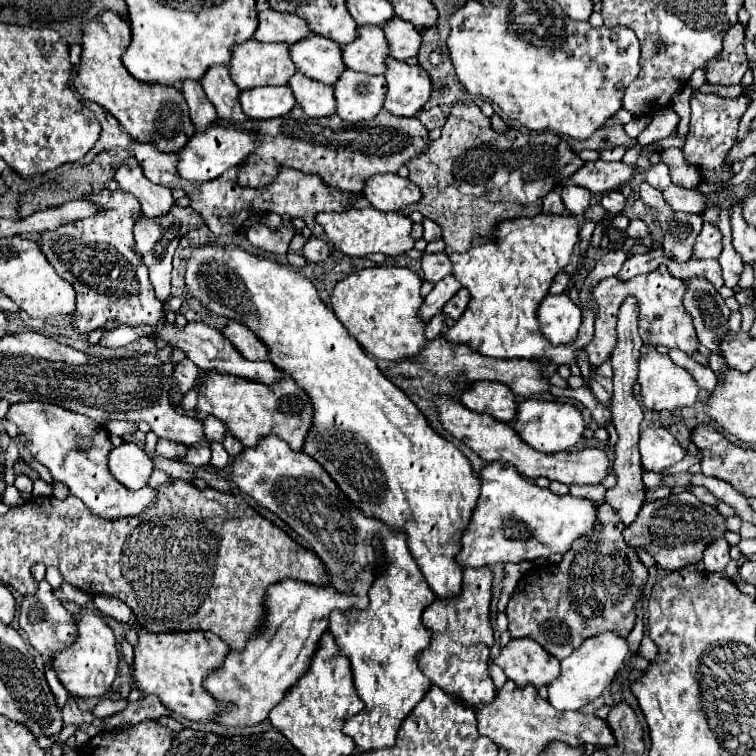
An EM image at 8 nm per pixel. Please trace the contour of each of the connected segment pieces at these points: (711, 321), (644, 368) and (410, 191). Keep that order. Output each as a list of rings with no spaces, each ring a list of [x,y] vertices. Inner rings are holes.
[[[705,277],[687,279],[687,291],[683,305],[691,315],[697,339],[711,353],[719,353],[719,341],[727,335],[729,307],[717,293],[717,289]]]
[[[651,349],[649,353],[639,357],[639,379],[637,383],[641,385],[641,401],[647,409],[653,411],[673,411],[681,407],[691,407],[697,399],[697,383],[695,379],[679,365],[675,365],[667,353],[659,353]]]
[[[371,175],[363,183],[363,197],[379,211],[399,211],[421,199],[421,191],[409,179],[399,175]]]

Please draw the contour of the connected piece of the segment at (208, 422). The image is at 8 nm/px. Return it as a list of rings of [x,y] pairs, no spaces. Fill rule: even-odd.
[[[207,417],[203,423],[203,433],[207,437],[207,441],[219,441],[223,443],[225,439],[225,431],[223,431],[223,423],[215,417]]]

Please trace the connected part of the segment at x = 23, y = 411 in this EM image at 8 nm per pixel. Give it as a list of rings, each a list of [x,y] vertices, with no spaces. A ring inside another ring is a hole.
[[[15,403],[9,407],[5,419],[17,425],[17,439],[25,443],[35,461],[45,465],[55,481],[67,485],[69,493],[81,499],[95,515],[103,519],[121,519],[141,513],[145,507],[155,503],[155,489],[137,489],[129,491],[107,469],[107,457],[113,449],[105,425],[87,419],[87,415],[75,415],[53,403]]]

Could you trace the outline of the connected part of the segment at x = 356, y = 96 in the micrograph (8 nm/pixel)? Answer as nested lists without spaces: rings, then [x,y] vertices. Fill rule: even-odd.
[[[345,69],[333,85],[337,101],[335,113],[349,123],[373,119],[383,109],[385,91],[387,87],[383,75],[367,75]]]

